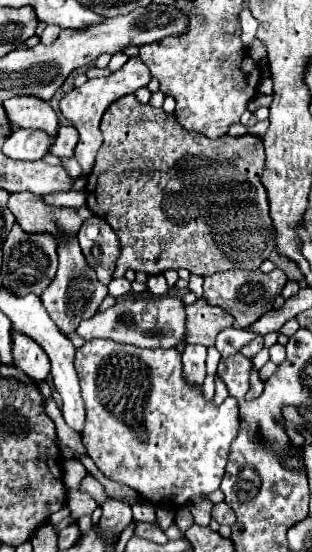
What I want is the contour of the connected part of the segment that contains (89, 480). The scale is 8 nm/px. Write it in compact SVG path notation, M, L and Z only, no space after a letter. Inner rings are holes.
M88 473L84 479L82 479L82 483L80 483L80 491L86 491L86 493L90 493L92 497L94 497L94 501L100 505L100 501L104 501L104 499L108 499L108 495L106 495L106 491L104 491L104 487Z

